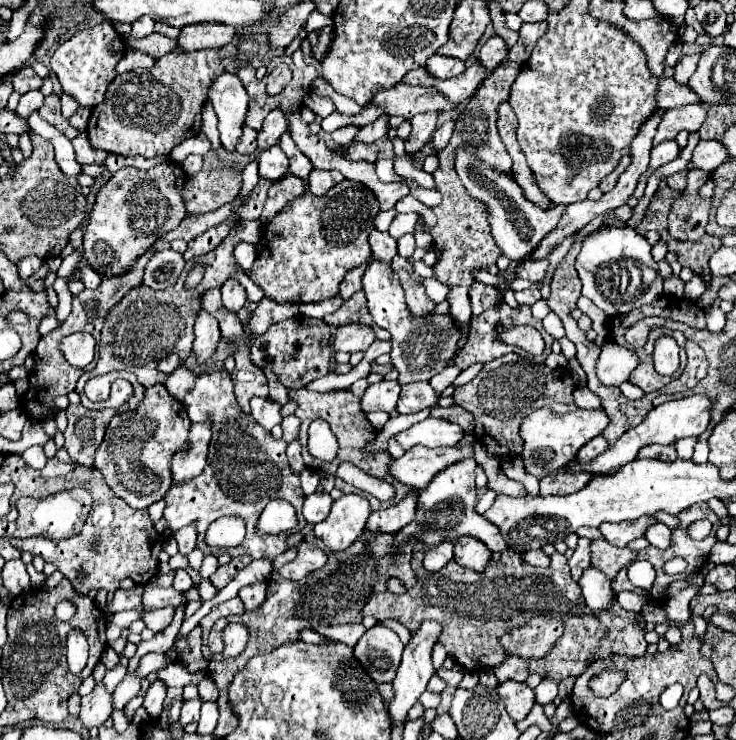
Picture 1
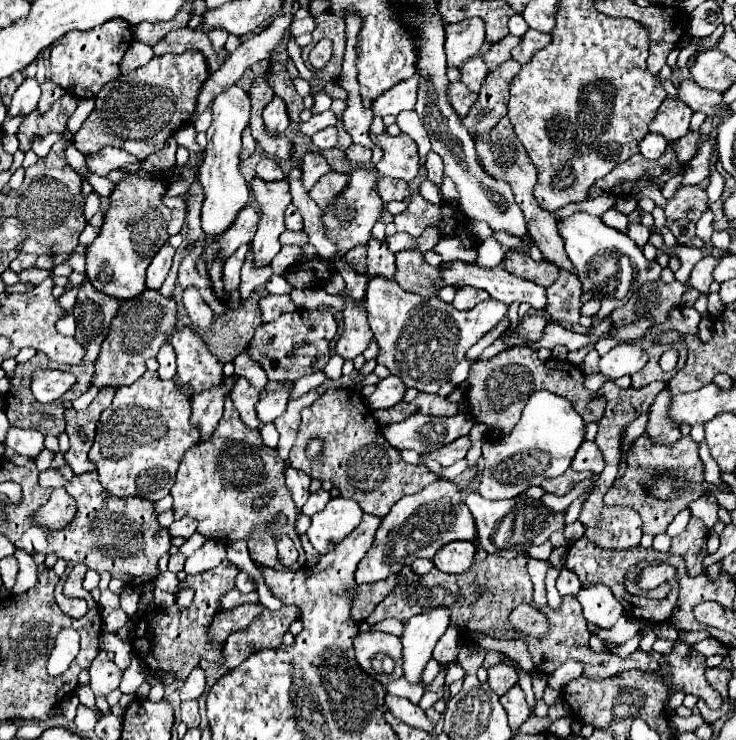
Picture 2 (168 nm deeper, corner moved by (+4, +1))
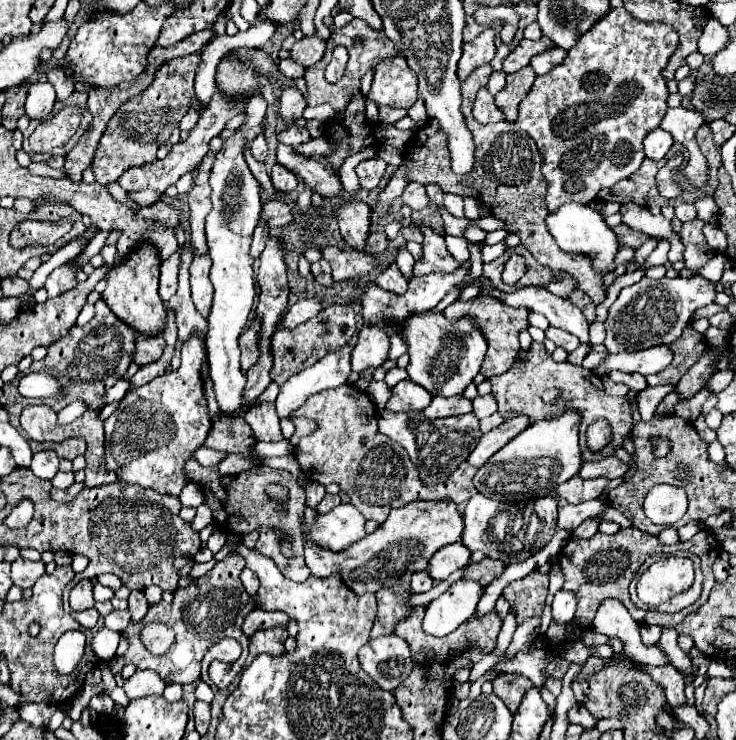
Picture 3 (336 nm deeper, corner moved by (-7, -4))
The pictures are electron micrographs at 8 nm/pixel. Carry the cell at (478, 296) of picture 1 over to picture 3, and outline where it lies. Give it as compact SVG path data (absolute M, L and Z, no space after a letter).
M480 294L480 296L472 298L472 300L468 300L468 302L462 302L462 300L452 302L452 304L444 310L444 314L446 314L448 318L462 318L462 316L466 316L466 314L478 318L480 326L484 328L484 336L488 338L488 358L484 358L484 364L482 364L482 368L480 368L480 372L482 372L486 378L490 378L490 376L494 376L494 374L504 374L504 372L512 366L512 362L514 362L514 358L516 358L518 350L520 350L518 334L520 334L520 330L528 328L528 322L526 322L528 310L526 310L526 308L512 308L512 306L502 304L500 300L496 300L496 298L492 298L492 296Z

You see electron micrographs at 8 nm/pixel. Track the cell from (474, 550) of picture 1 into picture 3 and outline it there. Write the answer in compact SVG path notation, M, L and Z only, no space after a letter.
M460 542L456 546L444 546L444 550L438 550L432 556L432 562L428 566L428 574L434 580L446 580L452 572L462 570L470 564L470 550Z

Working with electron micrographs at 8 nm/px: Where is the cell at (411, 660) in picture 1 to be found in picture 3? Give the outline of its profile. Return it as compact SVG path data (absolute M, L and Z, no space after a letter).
M472 580L454 582L442 596L432 600L424 616L424 632L444 638L454 632L462 622L466 622L482 596L480 584Z

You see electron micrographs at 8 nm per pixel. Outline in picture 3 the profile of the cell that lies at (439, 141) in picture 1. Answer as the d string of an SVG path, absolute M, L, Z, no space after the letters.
M444 194L444 206L446 206L446 210L452 214L452 216L456 216L456 218L462 218L464 216L464 206L462 206L462 198L460 196L456 196L456 194Z

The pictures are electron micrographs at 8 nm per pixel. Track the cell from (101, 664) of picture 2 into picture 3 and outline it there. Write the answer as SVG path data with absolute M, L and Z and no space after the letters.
M136 670L134 676L124 680L124 690L130 700L150 696L150 694L162 694L166 682L152 670Z

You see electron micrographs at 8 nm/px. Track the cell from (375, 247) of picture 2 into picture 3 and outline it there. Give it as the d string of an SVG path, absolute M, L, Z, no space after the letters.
M392 262L388 268L384 268L378 276L376 276L376 284L386 288L386 290L392 290L394 294L404 294L406 286L408 286L408 280L404 278L404 274L398 270L396 262Z

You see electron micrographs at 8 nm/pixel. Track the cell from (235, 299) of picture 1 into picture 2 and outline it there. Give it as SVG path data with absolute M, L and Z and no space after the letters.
M241 245L227 261L225 261L225 267L223 267L223 281L225 281L225 289L229 293L235 293L241 279L239 279L239 273L241 273L241 267L245 263L245 257L247 257L247 251L249 251L249 245Z

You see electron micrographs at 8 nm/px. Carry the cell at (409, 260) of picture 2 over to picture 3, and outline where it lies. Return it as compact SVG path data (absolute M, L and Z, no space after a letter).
M414 220L414 224L420 226L424 232L424 242L422 242L424 254L420 260L416 260L414 270L412 270L412 278L424 276L430 272L452 272L452 270L456 270L458 262L448 254L444 238L418 220Z

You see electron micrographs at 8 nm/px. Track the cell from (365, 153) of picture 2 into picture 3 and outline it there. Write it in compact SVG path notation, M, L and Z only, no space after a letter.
M374 158L374 160L364 160L356 166L356 174L360 178L360 184L364 188L376 188L382 174L386 170L386 162L382 158Z

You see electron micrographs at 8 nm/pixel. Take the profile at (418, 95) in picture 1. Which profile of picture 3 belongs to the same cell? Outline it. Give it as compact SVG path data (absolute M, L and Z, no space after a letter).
M486 88L478 90L478 96L476 96L472 112L474 112L474 118L478 122L482 122L482 124L494 124L494 122L504 120L504 116L500 114L500 110L494 104L494 96Z

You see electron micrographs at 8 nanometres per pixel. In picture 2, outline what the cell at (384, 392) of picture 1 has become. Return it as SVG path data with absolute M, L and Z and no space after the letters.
M389 375L389 377L385 377L385 379L377 385L375 393L367 399L367 405L369 405L371 409L389 409L389 407L397 405L399 401L403 401L405 391L407 391L405 383L403 383L399 377Z

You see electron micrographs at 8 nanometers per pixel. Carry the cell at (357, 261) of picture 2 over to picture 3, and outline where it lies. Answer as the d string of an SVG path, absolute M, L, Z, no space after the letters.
M376 232L376 234L370 234L370 236L368 236L366 246L364 246L364 252L378 256L378 254L382 254L382 252L386 250L386 246L388 246L386 234L384 234L384 232Z

